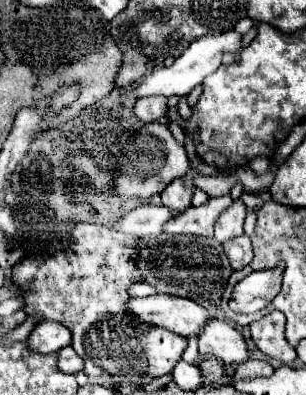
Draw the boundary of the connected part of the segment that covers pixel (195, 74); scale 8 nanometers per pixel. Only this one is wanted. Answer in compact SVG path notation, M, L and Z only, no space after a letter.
M235 29L233 31L225 31L225 33L217 33L217 35L209 35L209 37L201 37L197 41L193 41L183 55L179 55L171 67L161 67L161 69L155 69L147 81L143 81L139 87L131 89L127 87L129 95L133 99L139 99L139 97L147 97L147 95L165 95L165 97L171 97L171 95L185 95L189 93L195 85L203 83L203 79L211 73L215 73L221 65L221 57L223 53L237 53L241 49L241 39L243 35L237 33Z

